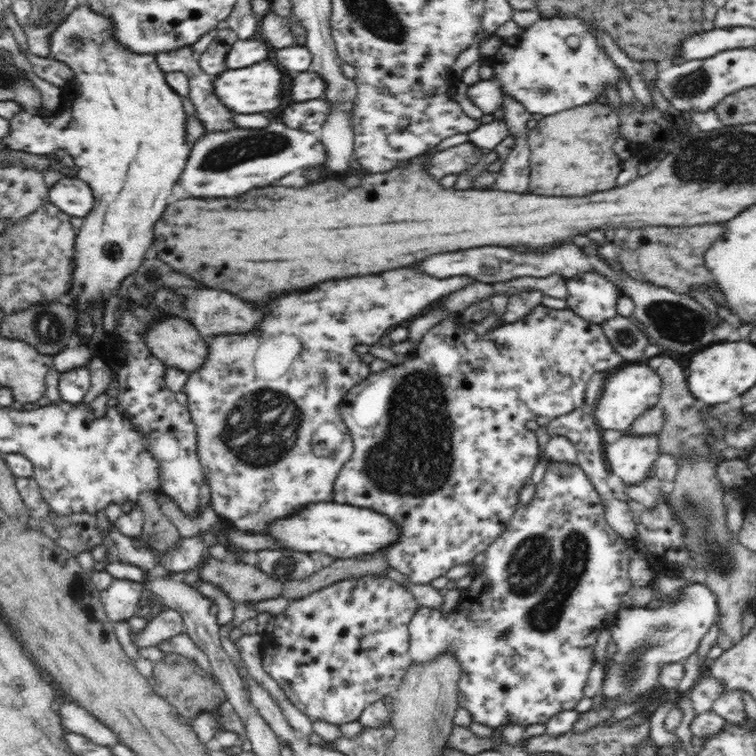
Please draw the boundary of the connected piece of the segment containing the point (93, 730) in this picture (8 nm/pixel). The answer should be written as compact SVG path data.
M66 701L60 705L60 716L64 728L73 726L76 734L86 736L100 746L112 748L119 743L118 736L114 732L79 704L76 706L74 702Z

